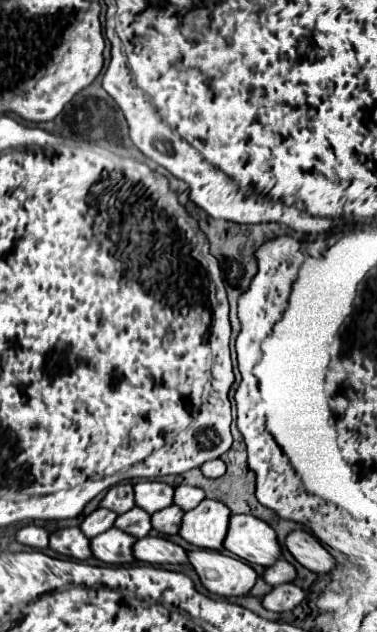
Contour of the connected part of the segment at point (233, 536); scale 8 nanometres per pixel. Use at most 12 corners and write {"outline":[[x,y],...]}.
{"outline":[[251,514],[231,518],[223,546],[249,564],[273,566],[277,532]]}

